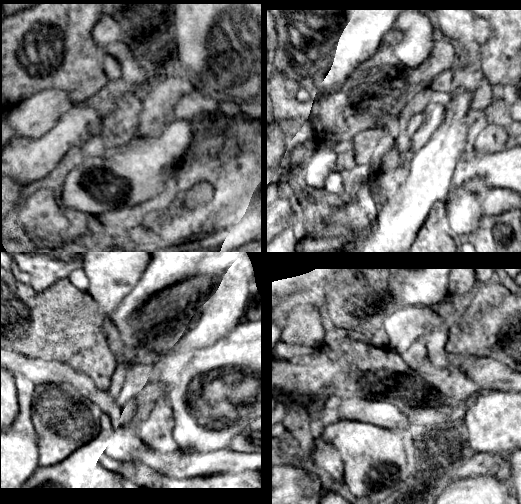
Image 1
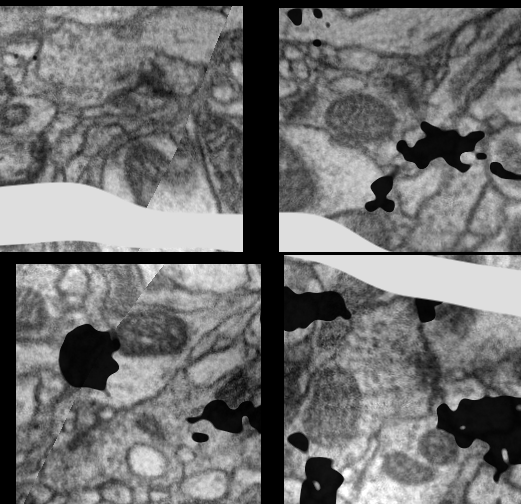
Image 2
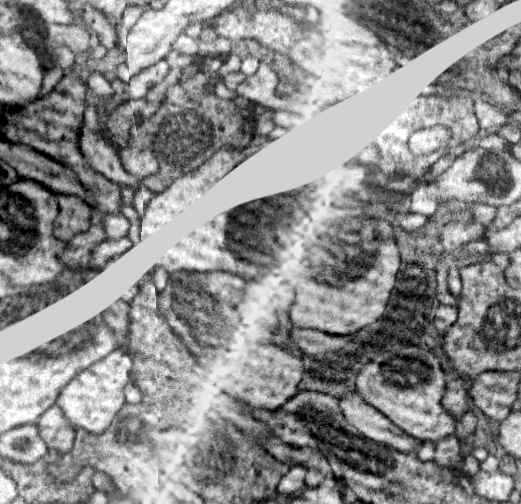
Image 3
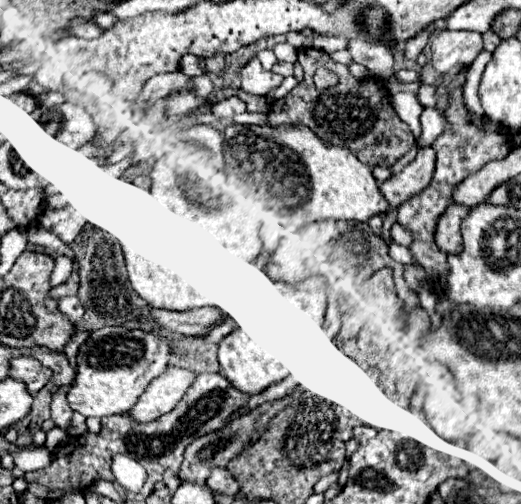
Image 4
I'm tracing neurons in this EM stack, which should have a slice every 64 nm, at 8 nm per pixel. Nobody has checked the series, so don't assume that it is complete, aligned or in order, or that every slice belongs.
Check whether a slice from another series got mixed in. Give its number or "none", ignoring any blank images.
none

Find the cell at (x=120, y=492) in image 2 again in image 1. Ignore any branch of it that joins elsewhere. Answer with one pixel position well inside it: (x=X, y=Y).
(x=305, y=324)

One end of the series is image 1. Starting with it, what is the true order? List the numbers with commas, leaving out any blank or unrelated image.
1, 3, 4, 2

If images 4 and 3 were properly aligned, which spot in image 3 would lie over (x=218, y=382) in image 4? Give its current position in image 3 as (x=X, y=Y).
(x=299, y=394)

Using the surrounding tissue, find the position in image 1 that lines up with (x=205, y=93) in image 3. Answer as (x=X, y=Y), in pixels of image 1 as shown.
(x=366, y=140)

